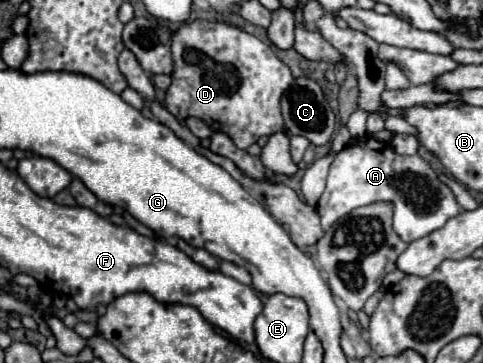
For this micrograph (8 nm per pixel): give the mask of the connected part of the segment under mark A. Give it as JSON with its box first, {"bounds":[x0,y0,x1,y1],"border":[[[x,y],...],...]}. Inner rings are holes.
{"bounds":[317,136,461,244],"border":[[[364,136],[349,142],[339,154],[335,154],[325,192],[317,204],[323,230],[329,230],[335,220],[341,218],[341,210],[355,210],[373,202],[393,204],[393,230],[407,244],[439,230],[449,218],[461,212],[453,192],[445,182],[439,180],[433,166],[419,154],[401,156],[386,142]]]}

